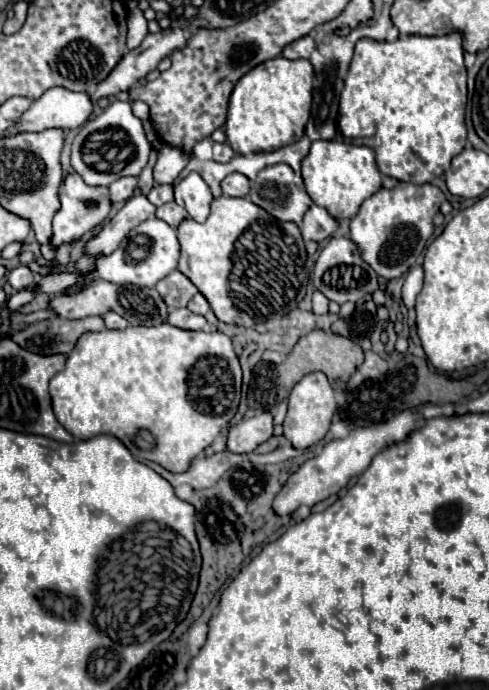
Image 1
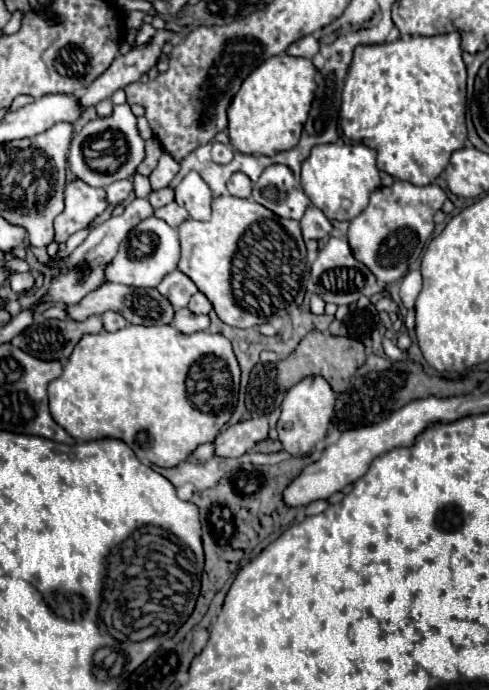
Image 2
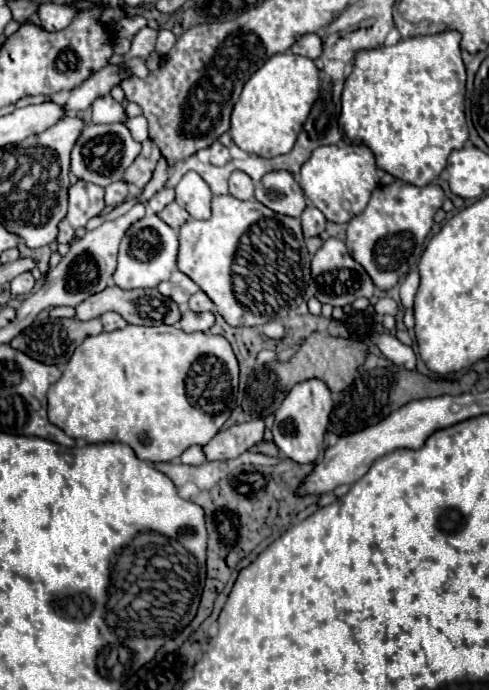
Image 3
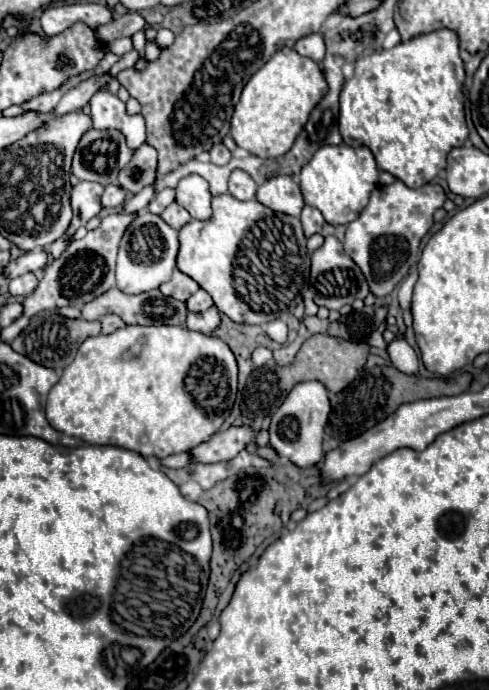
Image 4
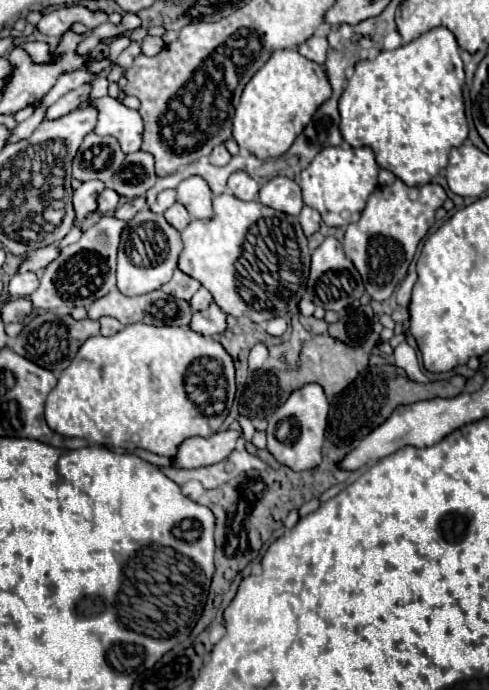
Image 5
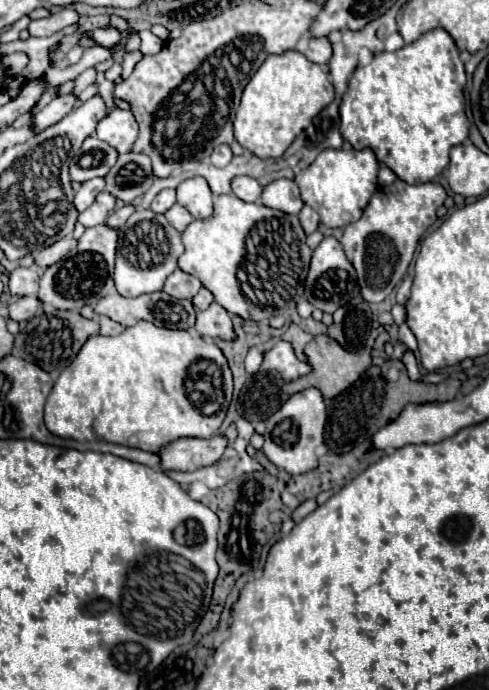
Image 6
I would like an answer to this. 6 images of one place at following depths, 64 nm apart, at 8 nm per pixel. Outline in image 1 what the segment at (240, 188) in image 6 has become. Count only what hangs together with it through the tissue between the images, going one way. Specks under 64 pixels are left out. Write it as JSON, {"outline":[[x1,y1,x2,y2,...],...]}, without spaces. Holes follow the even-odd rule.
{"outline":[[230,174,222,180,222,192,226,196,238,196,238,198,244,198,248,196,248,190,250,190,250,180,244,178,244,174]]}

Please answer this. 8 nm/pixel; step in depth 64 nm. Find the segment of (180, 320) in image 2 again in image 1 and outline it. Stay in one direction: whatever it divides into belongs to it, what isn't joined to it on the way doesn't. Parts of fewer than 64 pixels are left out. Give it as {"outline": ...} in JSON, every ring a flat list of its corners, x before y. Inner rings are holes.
{"outline":[[182,308,182,310,170,310,170,314,168,314,168,322,170,322,172,326,182,328,182,330,204,330,204,328,206,328,206,320,204,320,204,316,192,314,188,308]]}

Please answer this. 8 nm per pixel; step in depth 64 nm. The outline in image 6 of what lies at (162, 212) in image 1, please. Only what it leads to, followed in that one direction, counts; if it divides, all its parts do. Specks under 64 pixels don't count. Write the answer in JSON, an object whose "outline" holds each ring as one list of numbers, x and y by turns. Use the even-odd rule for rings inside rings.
{"outline":[[174,204,166,214,166,220,178,230,178,232,182,232,194,218,192,218,192,214,184,208,184,206,180,206,180,204]]}

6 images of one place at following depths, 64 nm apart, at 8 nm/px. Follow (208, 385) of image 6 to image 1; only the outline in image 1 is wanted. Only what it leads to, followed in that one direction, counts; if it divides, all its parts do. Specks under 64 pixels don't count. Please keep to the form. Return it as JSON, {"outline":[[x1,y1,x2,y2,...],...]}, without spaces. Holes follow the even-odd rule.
{"outline":[[168,322,160,324,160,326,128,326,124,330,102,330,102,332,86,332,78,338,74,350,70,352,68,360,66,360,66,368,62,372,58,372,52,380,50,380,50,396,52,396,52,408,56,414,56,420,76,438,86,440,92,438,96,434,110,434,116,436,130,452,136,460,140,462,156,462,160,466,164,466,170,472,184,472,188,470,188,466,192,464,192,460,204,450,208,448,216,436,230,424,230,420,234,418,236,410,238,410,238,402,240,402,240,388,242,388,242,370,240,370,240,362,238,356,234,352,232,340,222,334,222,332,202,332,202,330,182,330,176,328]]}

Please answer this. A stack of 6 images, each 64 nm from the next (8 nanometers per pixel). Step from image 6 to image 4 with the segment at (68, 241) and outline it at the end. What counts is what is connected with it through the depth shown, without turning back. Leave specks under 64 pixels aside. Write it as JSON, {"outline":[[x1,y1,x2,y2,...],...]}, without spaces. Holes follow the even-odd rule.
{"outline":[[38,248,38,250,26,252,26,254,20,256,18,260,12,260,12,262,4,268,4,276,16,278,16,276,26,274,26,272,36,272,36,270,40,270,44,264,46,264,46,252,44,252,42,248]]}

